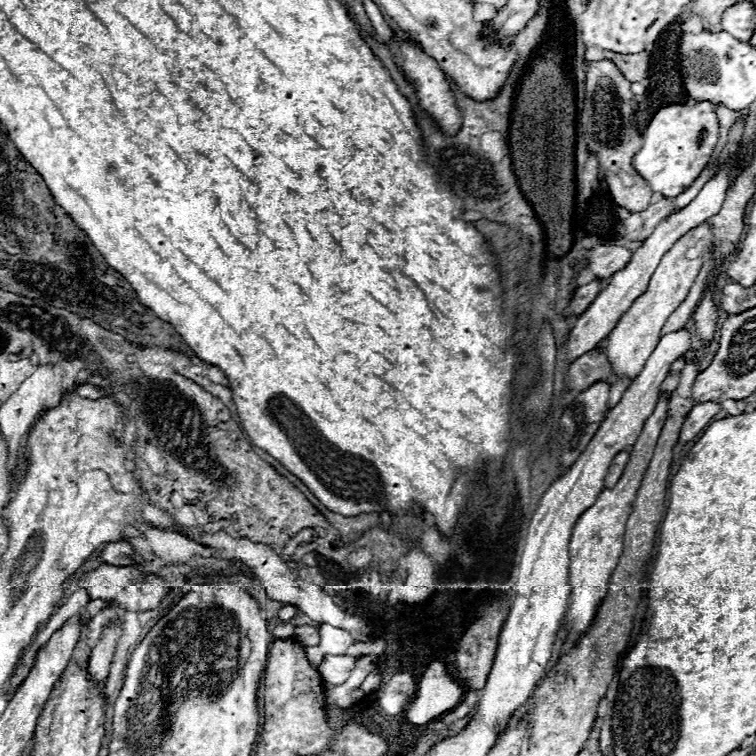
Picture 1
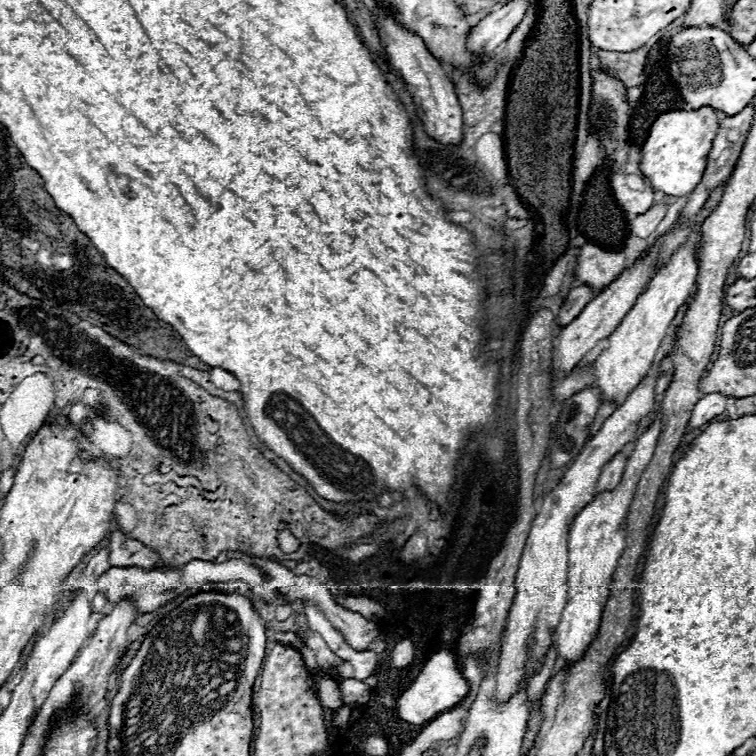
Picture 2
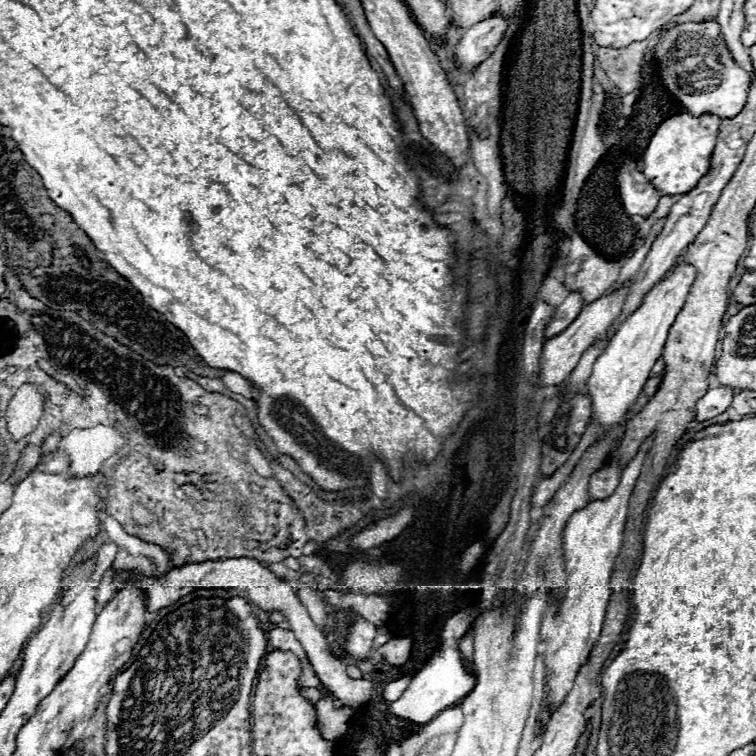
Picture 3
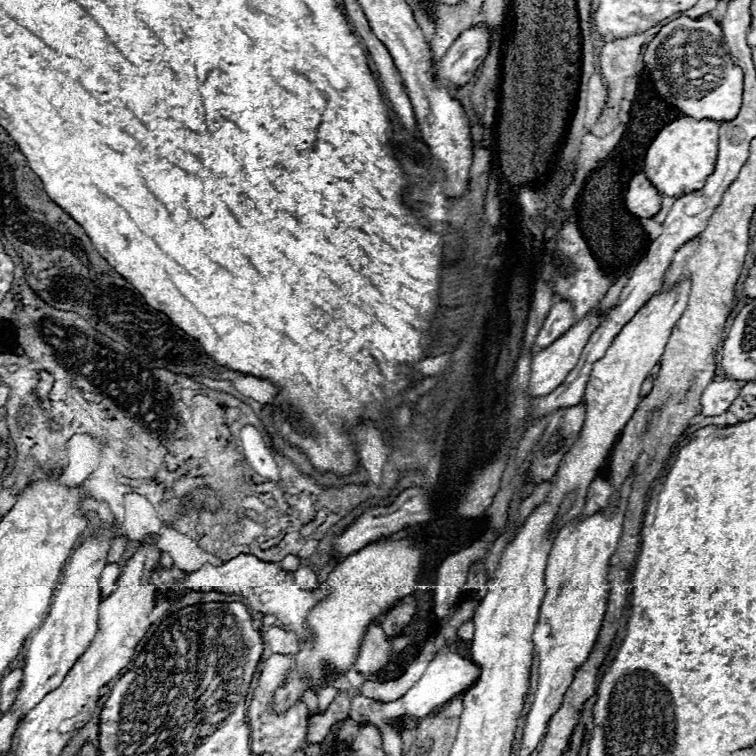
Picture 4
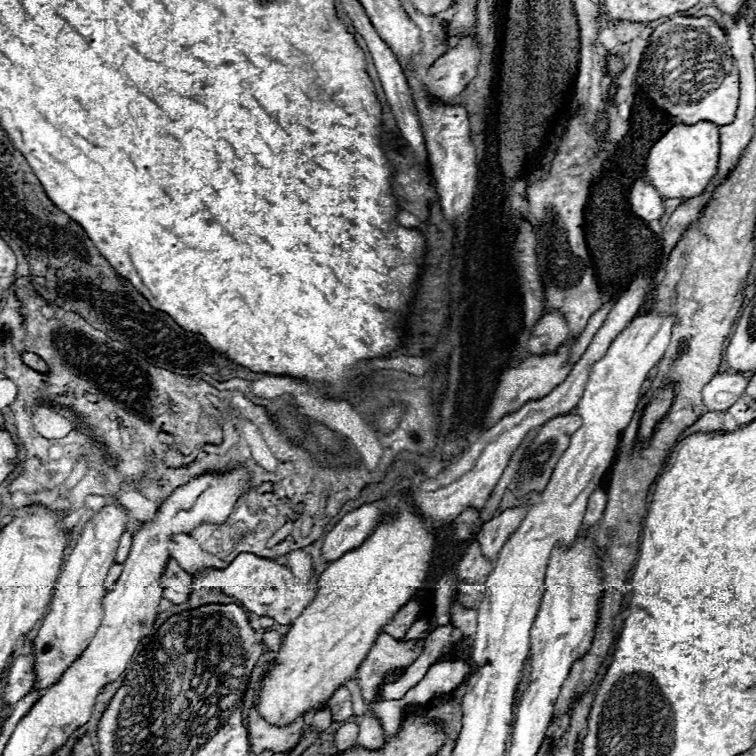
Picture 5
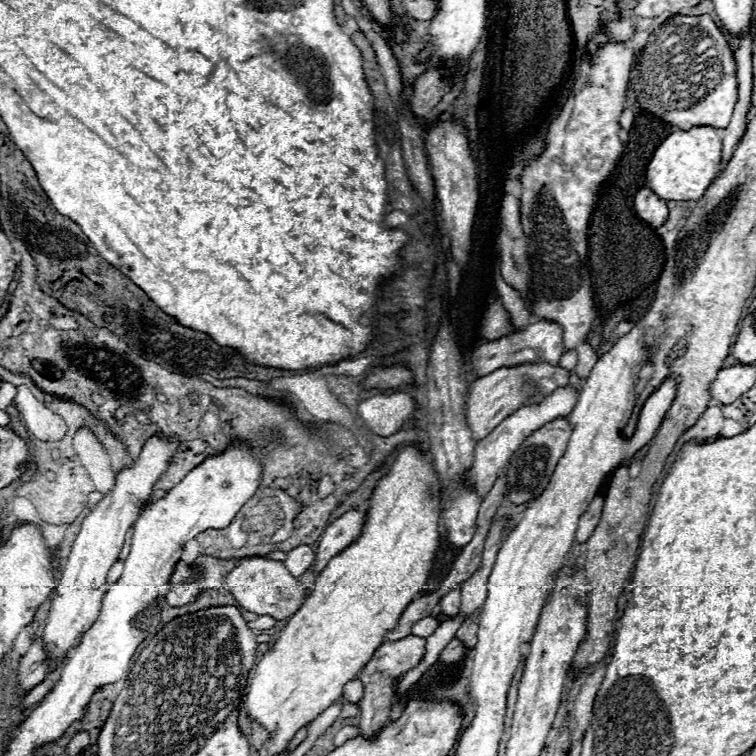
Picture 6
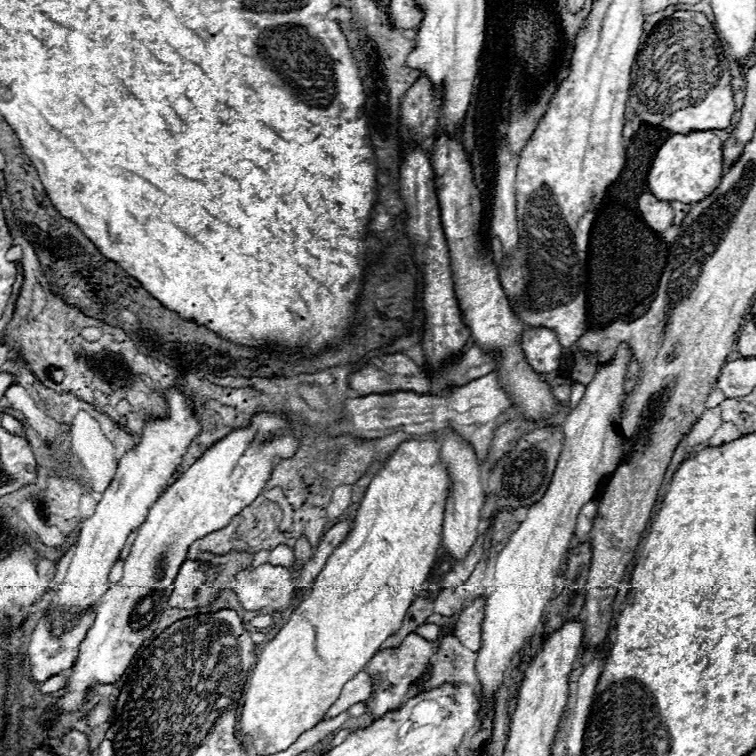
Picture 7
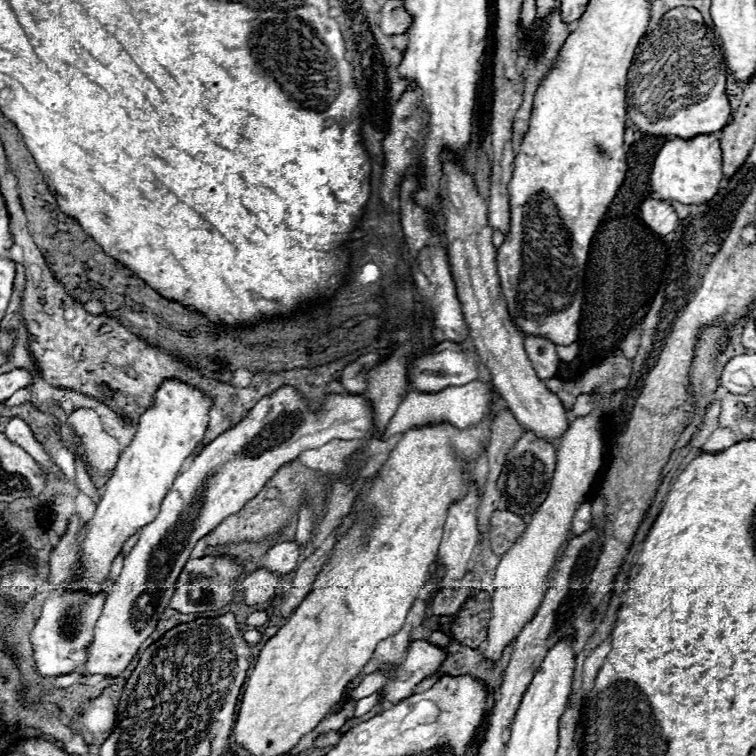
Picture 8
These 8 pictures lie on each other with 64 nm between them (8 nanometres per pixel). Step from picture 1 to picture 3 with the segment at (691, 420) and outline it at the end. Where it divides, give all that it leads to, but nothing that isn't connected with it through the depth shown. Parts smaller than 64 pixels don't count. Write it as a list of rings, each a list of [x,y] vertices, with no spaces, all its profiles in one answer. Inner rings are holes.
[[[728,386],[708,388],[706,394],[696,402],[696,418],[700,422],[704,422],[708,418],[714,418],[714,416],[726,412],[734,396],[736,396],[736,392]]]

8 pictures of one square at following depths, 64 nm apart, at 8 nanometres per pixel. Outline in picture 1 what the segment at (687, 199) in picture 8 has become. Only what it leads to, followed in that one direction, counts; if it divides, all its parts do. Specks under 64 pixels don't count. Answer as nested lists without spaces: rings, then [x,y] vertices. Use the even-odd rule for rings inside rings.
[[[698,102],[694,106],[664,106],[654,114],[652,122],[644,132],[644,144],[634,158],[634,168],[648,182],[652,192],[660,192],[666,198],[674,198],[686,192],[706,168],[718,142],[718,136],[720,128],[716,108],[710,102]]]

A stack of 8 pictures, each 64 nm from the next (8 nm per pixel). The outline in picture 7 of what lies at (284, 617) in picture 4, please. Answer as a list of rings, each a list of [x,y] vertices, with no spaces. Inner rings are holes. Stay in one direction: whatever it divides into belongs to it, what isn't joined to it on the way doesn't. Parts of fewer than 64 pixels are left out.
[[[252,566],[234,576],[232,590],[238,594],[238,600],[246,610],[272,608],[278,612],[298,604],[294,580],[282,566]]]

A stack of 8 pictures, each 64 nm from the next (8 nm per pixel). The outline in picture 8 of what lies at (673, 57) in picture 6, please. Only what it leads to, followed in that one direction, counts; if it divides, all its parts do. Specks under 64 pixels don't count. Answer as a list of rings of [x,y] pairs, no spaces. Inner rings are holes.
[[[678,6],[666,12],[656,28],[652,28],[638,44],[626,82],[628,118],[632,124],[650,136],[690,140],[698,134],[712,134],[730,124],[730,104],[726,96],[728,66],[724,66],[722,48],[716,44],[712,30],[702,20],[700,12],[688,6]]]

